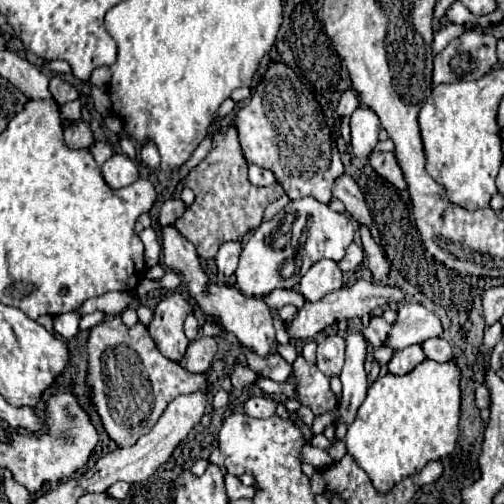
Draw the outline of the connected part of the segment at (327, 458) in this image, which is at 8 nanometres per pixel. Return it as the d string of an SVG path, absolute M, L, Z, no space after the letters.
M311 445L303 447L301 459L307 461L307 463L311 463L315 469L325 469L325 467L329 467L333 463L331 455L325 449L317 449L317 447L311 447Z

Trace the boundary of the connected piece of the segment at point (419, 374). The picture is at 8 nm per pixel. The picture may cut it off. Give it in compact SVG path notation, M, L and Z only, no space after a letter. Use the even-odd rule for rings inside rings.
M425 359L411 373L403 377L387 373L369 387L367 397L361 403L355 421L347 429L345 447L347 455L353 455L355 463L369 475L373 487L379 493L389 493L405 477L419 473L429 461L439 461L455 449L459 435L459 403L461 403L459 377L461 373L455 361L435 363L431 359Z

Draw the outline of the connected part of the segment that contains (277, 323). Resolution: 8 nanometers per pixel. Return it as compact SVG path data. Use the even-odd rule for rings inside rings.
M273 310L271 312L271 315L273 317L273 324L276 331L277 342L282 345L288 344L290 342L290 338L287 334L287 331L285 331L282 322L280 321L281 319L279 317L277 310Z

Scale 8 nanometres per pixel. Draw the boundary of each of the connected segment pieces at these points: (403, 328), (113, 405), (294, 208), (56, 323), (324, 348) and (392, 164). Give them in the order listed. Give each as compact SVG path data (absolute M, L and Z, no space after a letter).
M405 303L397 311L397 315L399 317L391 327L391 335L387 343L393 349L405 349L409 345L423 343L425 339L439 337L443 333L441 319L419 303Z
M115 317L111 321L103 321L101 325L91 329L87 381L91 385L91 397L93 397L93 403L99 411L101 423L103 423L105 431L109 433L109 437L119 447L131 447L133 443L137 443L139 437L147 435L151 431L151 427L157 423L157 419L161 417L161 413L165 411L165 407L169 405L169 401L173 401L177 395L193 393L193 391L205 387L205 377L203 375L189 373L179 363L175 363L171 359L165 359L159 353L157 345L153 343L151 335L147 333L147 327L137 323L133 329L129 329L121 323L121 317Z
M313 197L295 199L273 219L263 221L243 245L239 267L235 271L237 285L249 297L263 297L273 289L293 289L313 263L321 259L341 261L353 237L355 229L349 217L331 211L325 203L319 203Z
M75 311L71 313L61 313L53 317L53 329L59 337L63 339L71 339L77 333L77 325L79 325L79 315Z
M327 335L317 347L317 367L327 375L339 375L343 369L345 339L341 335Z
M371 153L369 157L371 167L377 175L381 175L383 179L387 179L393 187L397 189L407 189L407 183L403 179L403 173L397 165L397 159L393 153Z

